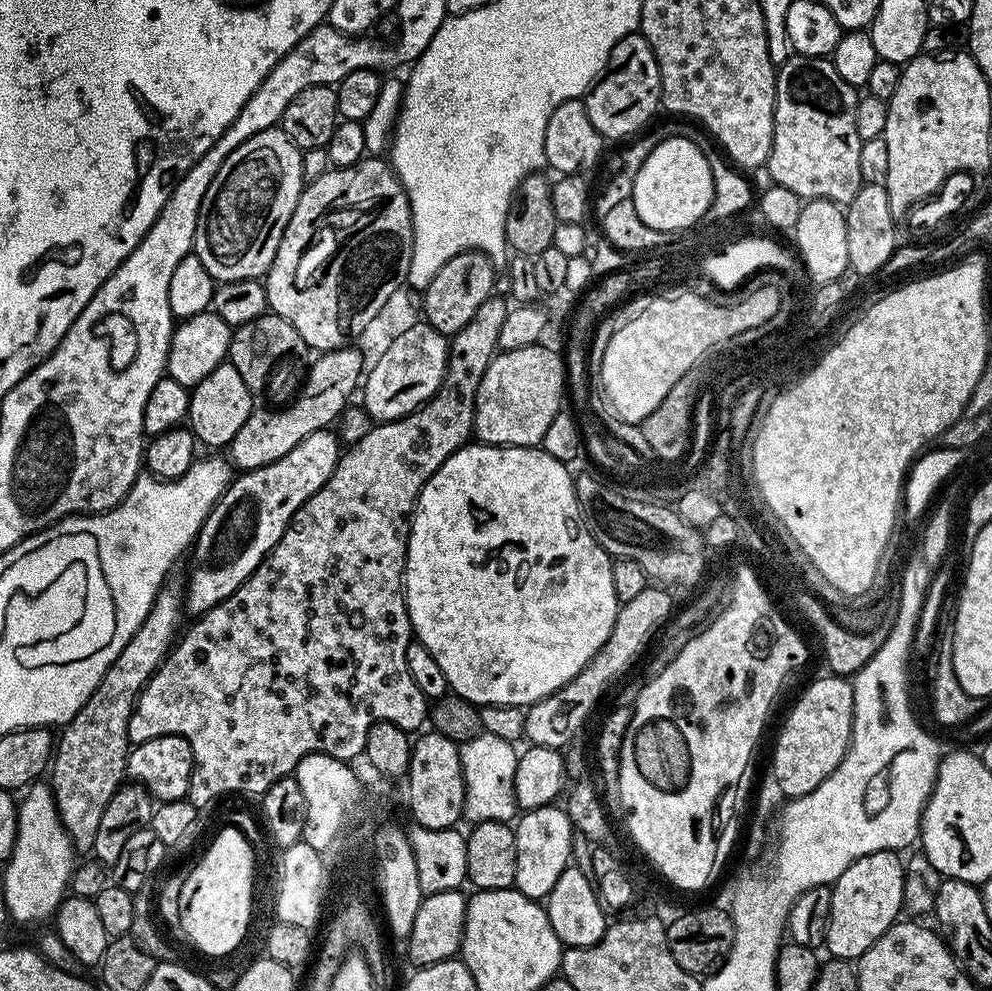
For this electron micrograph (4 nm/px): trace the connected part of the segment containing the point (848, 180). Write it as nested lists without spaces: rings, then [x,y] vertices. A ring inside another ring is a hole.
[[[792,54],[776,73],[776,109],[774,110],[774,134],[772,149],[768,155],[768,168],[773,184],[786,190],[794,190],[801,201],[829,200],[847,206],[858,194],[860,177],[860,148],[856,125],[856,107],[861,93],[838,74],[831,59],[823,56],[798,56]]]

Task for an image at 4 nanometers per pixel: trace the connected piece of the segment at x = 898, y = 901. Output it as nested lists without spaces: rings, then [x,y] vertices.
[[[896,852],[866,854],[855,860],[838,877],[835,884],[831,885],[832,901],[830,902],[830,918],[828,919],[826,937],[826,949],[828,948],[827,955],[829,957],[838,960],[859,961],[860,955],[866,950],[870,950],[870,946],[874,946],[874,942],[878,942],[878,938],[882,938],[882,934],[886,934],[886,930],[897,923],[899,916],[896,915],[901,915],[904,907],[902,890],[904,889],[905,865],[905,861],[899,860],[898,857]]]

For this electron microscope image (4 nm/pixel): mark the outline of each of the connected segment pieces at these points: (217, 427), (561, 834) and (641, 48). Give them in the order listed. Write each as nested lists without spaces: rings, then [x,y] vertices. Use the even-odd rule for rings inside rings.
[[[227,362],[219,364],[202,382],[198,382],[196,387],[190,392],[190,406],[188,407],[187,427],[192,429],[197,441],[204,444],[208,450],[224,450],[231,444],[234,434],[242,430],[246,423],[246,418],[254,411],[254,393],[242,382],[238,370]]]
[[[563,807],[527,809],[515,821],[516,834],[516,883],[517,892],[530,900],[543,901],[554,890],[554,882],[558,882],[572,860],[572,838],[574,829],[567,811]]]
[[[639,34],[622,38],[618,46],[614,46],[608,66],[600,79],[584,93],[582,99],[586,114],[590,114],[590,122],[594,122],[601,136],[609,141],[620,140],[623,136],[635,137],[638,133],[636,131],[655,114],[656,107],[659,109],[662,104],[660,71],[650,50],[650,42],[646,42],[646,38]]]

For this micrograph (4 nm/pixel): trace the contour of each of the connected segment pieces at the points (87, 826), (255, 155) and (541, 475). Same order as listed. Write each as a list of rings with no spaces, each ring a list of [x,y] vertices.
[[[169,578],[156,591],[156,601],[152,603],[142,626],[138,626],[130,642],[126,642],[118,658],[114,658],[82,710],[74,714],[71,722],[63,725],[61,732],[64,733],[58,736],[54,759],[50,765],[50,787],[56,798],[56,809],[62,826],[68,832],[77,853],[91,853],[102,814],[106,814],[110,798],[114,798],[116,791],[125,783],[130,751],[128,727],[132,711],[136,709],[144,685],[160,669],[177,643],[184,616],[186,617],[185,581]]]
[[[280,126],[262,130],[262,134],[254,134],[254,138],[242,142],[242,146],[238,146],[238,150],[234,150],[234,154],[222,162],[222,170],[214,174],[214,182],[210,182],[206,198],[202,198],[194,245],[194,254],[202,266],[206,266],[213,281],[260,280],[267,277],[274,262],[274,254],[278,254],[278,242],[282,242],[286,222],[290,222],[290,214],[294,214],[294,206],[298,206],[298,198],[304,191],[305,183],[301,149],[292,143]]]
[[[472,442],[458,449],[450,458],[446,458],[446,462],[442,462],[442,466],[428,479],[426,486],[422,489],[419,498],[416,500],[416,507],[412,518],[412,530],[408,534],[408,558],[404,561],[404,582],[402,585],[404,601],[408,603],[408,617],[412,623],[412,631],[415,639],[422,646],[426,646],[426,650],[430,650],[430,654],[434,654],[434,662],[438,662],[438,666],[442,666],[442,674],[446,674],[446,682],[448,683],[449,689],[451,689],[455,695],[461,696],[464,700],[469,700],[471,704],[477,706],[486,704],[518,704],[521,706],[531,706],[540,700],[544,700],[550,694],[557,692],[562,686],[569,684],[570,681],[591,662],[594,658],[594,654],[598,654],[598,650],[610,638],[610,630],[614,630],[618,601],[614,594],[614,574],[612,573],[613,557],[604,551],[604,547],[600,545],[600,541],[594,535],[593,529],[586,523],[585,513],[582,511],[578,498],[576,497],[573,473],[570,474],[568,471],[570,471],[569,465],[563,464],[562,461],[558,458],[554,458],[550,454],[546,454],[543,447],[540,446],[533,446],[531,448],[498,448],[490,444]]]

